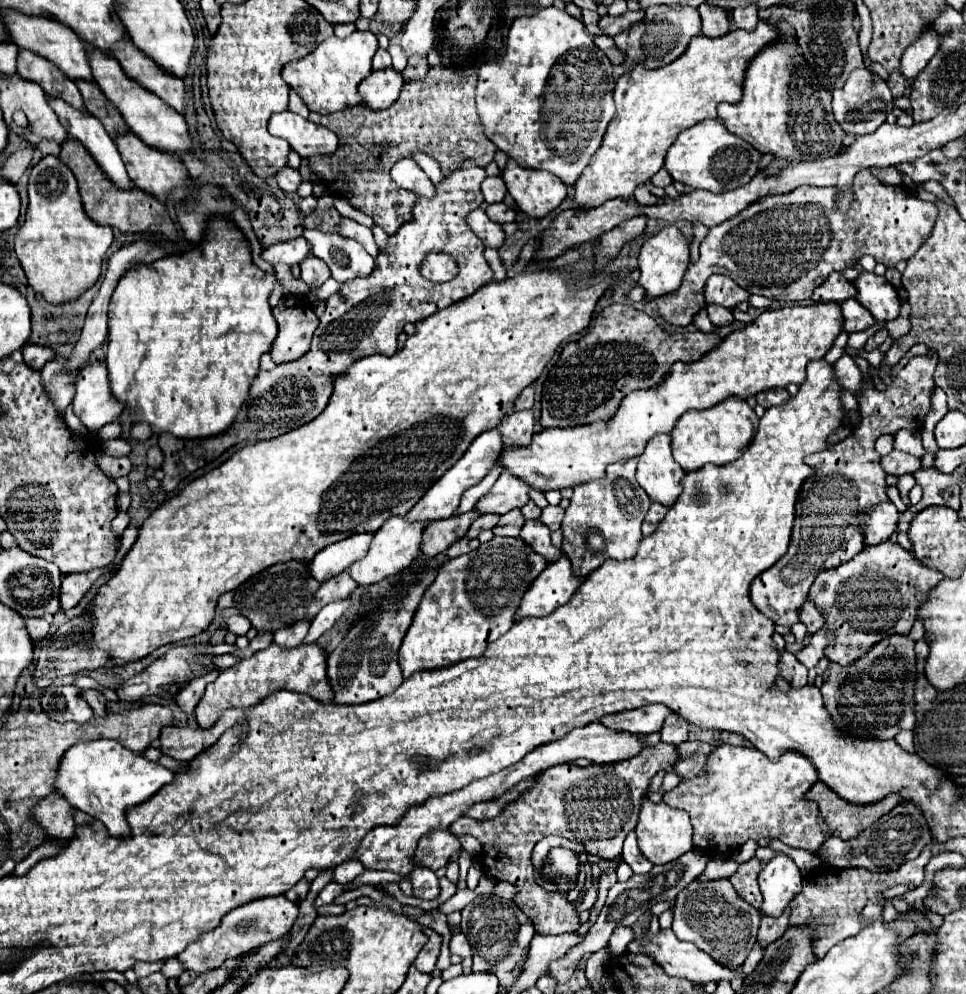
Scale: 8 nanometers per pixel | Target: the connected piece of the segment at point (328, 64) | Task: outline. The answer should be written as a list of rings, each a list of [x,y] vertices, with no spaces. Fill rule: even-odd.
[[[355,31],[345,39],[329,37],[307,57],[285,65],[283,79],[303,99],[309,111],[323,115],[343,111],[345,107],[355,107],[361,103],[357,87],[371,75],[371,59],[377,47],[377,37],[369,31]]]

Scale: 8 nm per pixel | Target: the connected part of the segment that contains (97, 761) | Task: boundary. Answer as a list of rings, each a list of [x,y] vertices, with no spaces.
[[[97,739],[81,741],[73,745],[61,757],[57,765],[55,791],[73,805],[95,819],[99,819],[113,837],[129,837],[129,827],[125,821],[125,809],[131,805],[141,805],[153,797],[165,783],[171,783],[173,773],[159,763],[145,759],[141,753],[125,749],[119,741]]]

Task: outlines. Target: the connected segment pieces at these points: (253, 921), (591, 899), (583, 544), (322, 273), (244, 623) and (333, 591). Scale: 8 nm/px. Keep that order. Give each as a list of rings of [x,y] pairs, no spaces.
[[[277,895],[273,899],[255,899],[253,903],[245,903],[243,907],[229,911],[213,931],[205,931],[197,941],[189,943],[189,947],[181,955],[177,955],[177,959],[189,971],[213,971],[227,959],[255,953],[259,947],[287,935],[297,919],[297,911],[297,903],[289,901],[285,895]]]
[[[591,885],[589,889],[587,889],[587,893],[585,893],[585,899],[581,901],[581,904],[577,906],[577,911],[582,912],[585,909],[591,909],[593,905],[595,905],[595,901],[597,901],[597,885]]]
[[[637,457],[629,461],[611,463],[607,477],[595,483],[577,485],[571,497],[571,505],[565,509],[561,523],[563,531],[563,553],[571,561],[571,571],[577,577],[587,577],[607,559],[629,559],[637,553],[643,539],[641,523],[651,505],[649,495],[639,487],[635,479]]]
[[[309,255],[301,263],[301,279],[309,287],[321,287],[329,277],[331,277],[331,271],[329,271],[329,267],[325,267],[325,261]]]
[[[233,615],[227,619],[227,627],[229,631],[233,631],[235,635],[245,635],[249,629],[251,629],[251,623],[249,619],[245,619],[243,615]]]
[[[343,571],[341,575],[321,583],[321,587],[317,589],[317,595],[313,595],[313,603],[309,603],[309,611],[305,613],[305,621],[313,621],[313,617],[327,605],[339,599],[345,599],[351,595],[351,591],[357,589],[357,583],[351,579],[351,575],[347,571]]]

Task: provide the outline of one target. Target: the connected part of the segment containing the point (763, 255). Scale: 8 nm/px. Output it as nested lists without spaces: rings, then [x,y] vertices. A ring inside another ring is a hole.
[[[863,169],[855,175],[853,179],[853,193],[855,193],[855,203],[851,203],[851,207],[847,211],[839,211],[839,207],[835,205],[835,199],[837,199],[837,187],[799,187],[795,189],[793,193],[789,195],[773,195],[773,197],[767,197],[767,199],[761,199],[759,203],[753,203],[751,207],[747,207],[745,211],[741,211],[741,215],[737,215],[735,219],[729,219],[727,223],[721,223],[717,227],[711,227],[709,233],[705,235],[705,239],[701,241],[699,245],[699,261],[689,265],[687,267],[687,273],[683,277],[683,283],[677,291],[669,293],[669,295],[663,295],[657,299],[657,311],[671,311],[671,315],[679,317],[679,319],[671,319],[669,325],[675,325],[675,327],[685,327],[693,321],[693,317],[705,307],[705,297],[703,297],[703,287],[705,287],[705,281],[713,275],[713,273],[721,273],[721,275],[729,275],[737,285],[741,285],[743,289],[747,289],[749,293],[753,295],[763,295],[763,297],[769,297],[769,299],[777,299],[777,301],[805,301],[813,295],[815,287],[821,285],[829,273],[833,271],[845,271],[845,267],[853,267],[863,255],[871,255],[877,263],[883,263],[885,267],[895,267],[899,261],[907,261],[909,257],[913,257],[917,253],[917,249],[921,247],[921,243],[925,243],[925,239],[931,235],[933,231],[933,223],[937,219],[937,205],[935,203],[927,203],[927,201],[921,201],[913,191],[909,191],[907,187],[889,187],[885,183],[881,183],[869,169]]]

